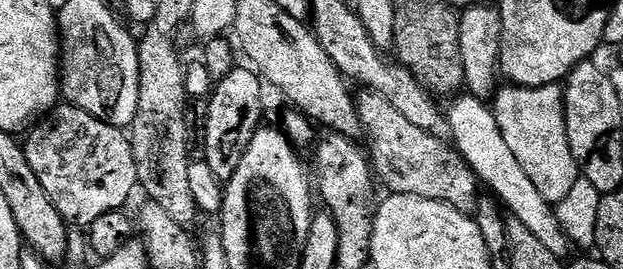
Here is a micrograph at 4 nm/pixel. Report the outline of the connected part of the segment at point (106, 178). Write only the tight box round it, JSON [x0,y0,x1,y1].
[24,102,139,228]

